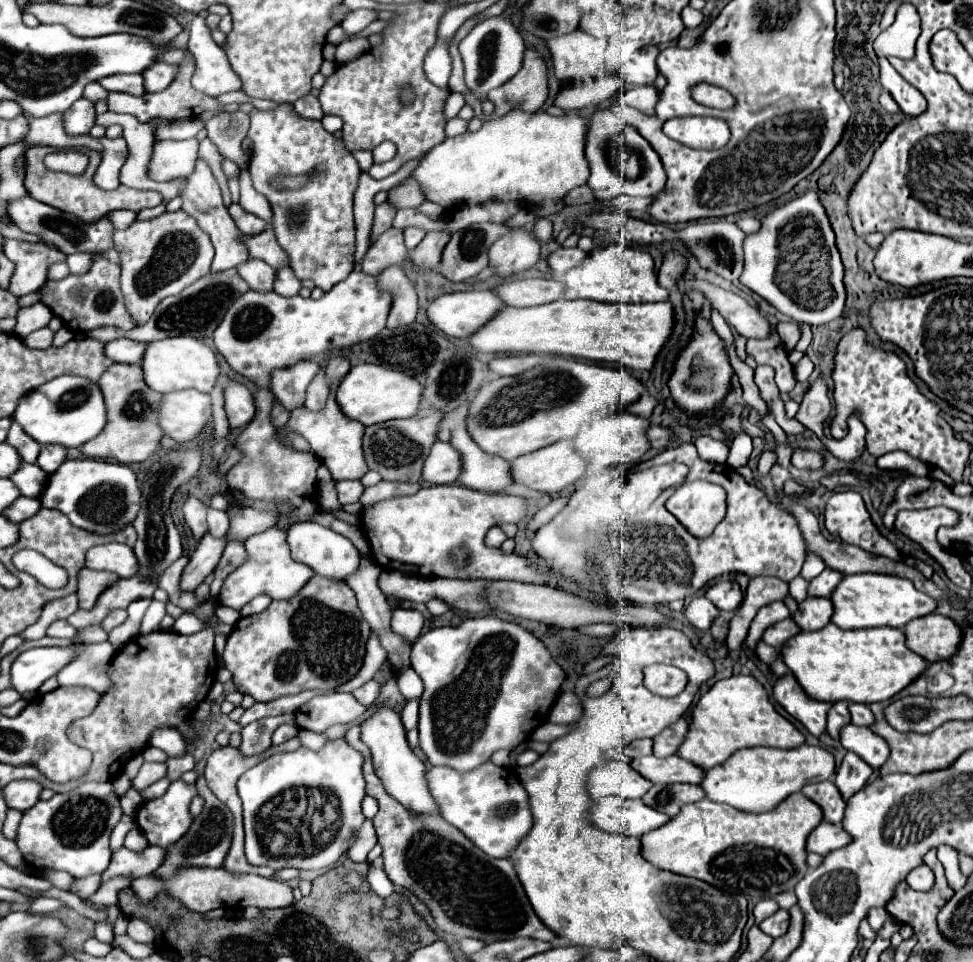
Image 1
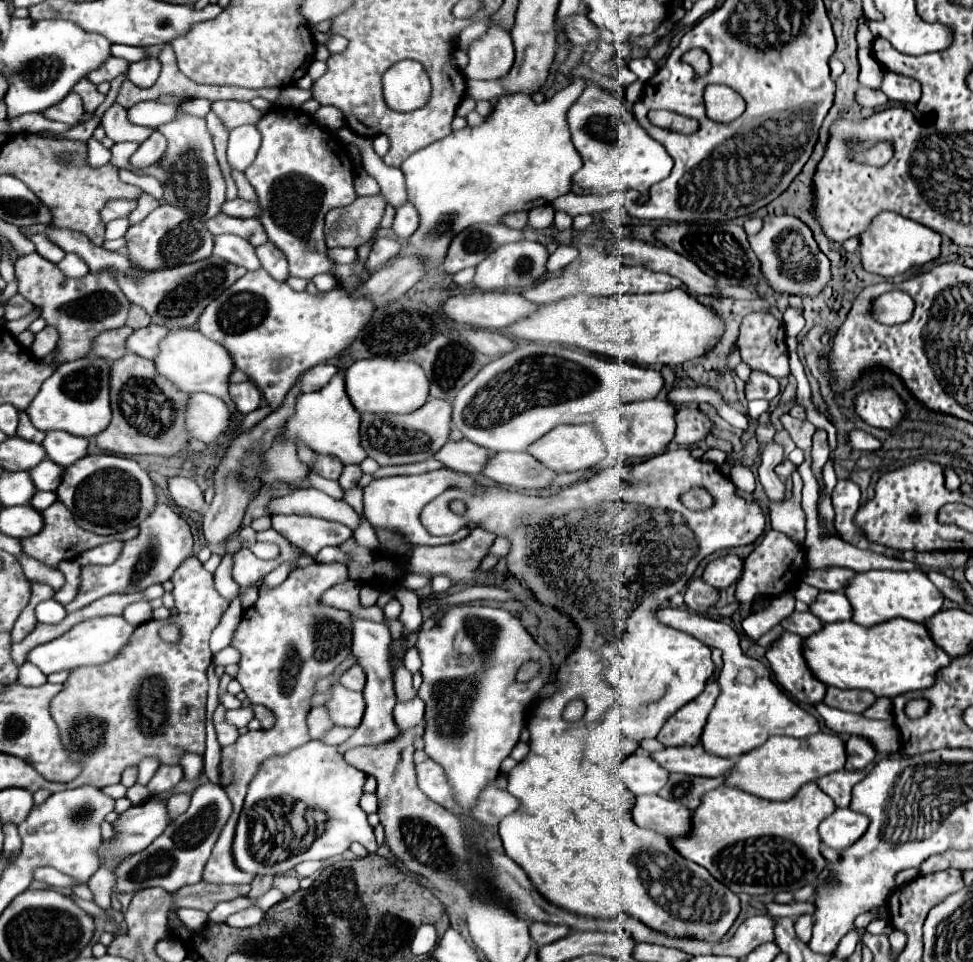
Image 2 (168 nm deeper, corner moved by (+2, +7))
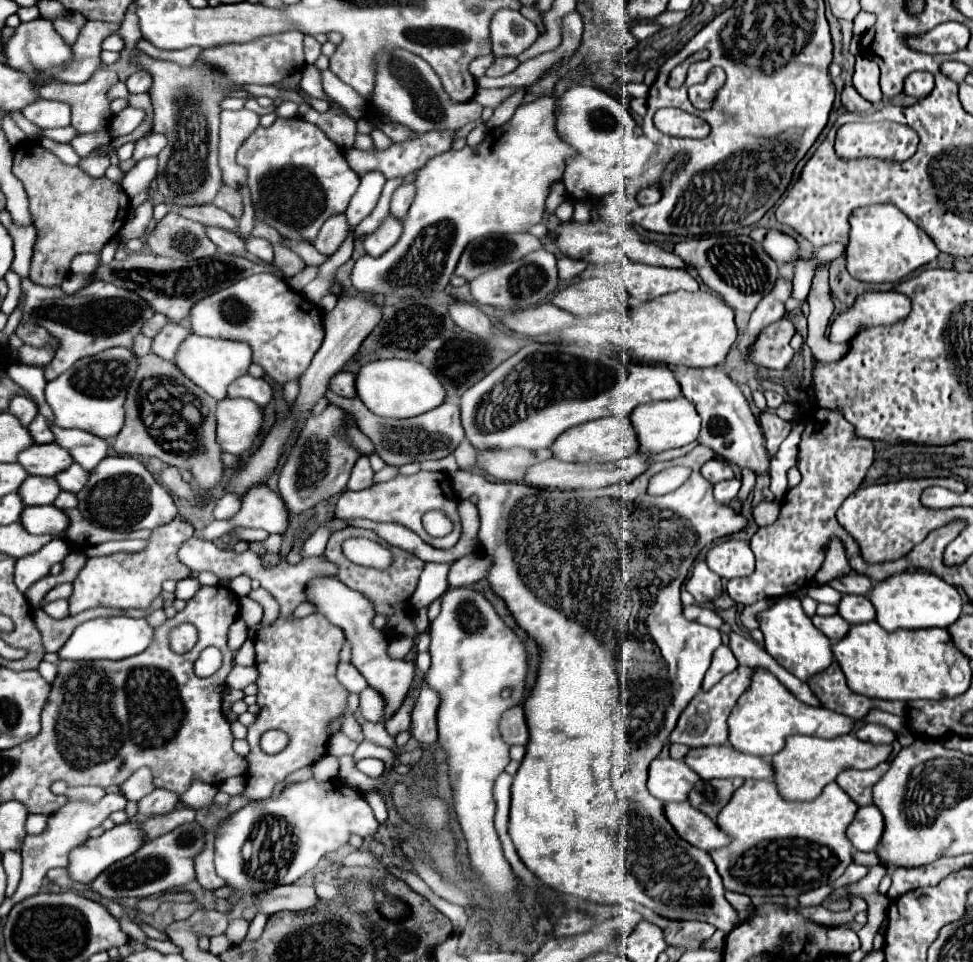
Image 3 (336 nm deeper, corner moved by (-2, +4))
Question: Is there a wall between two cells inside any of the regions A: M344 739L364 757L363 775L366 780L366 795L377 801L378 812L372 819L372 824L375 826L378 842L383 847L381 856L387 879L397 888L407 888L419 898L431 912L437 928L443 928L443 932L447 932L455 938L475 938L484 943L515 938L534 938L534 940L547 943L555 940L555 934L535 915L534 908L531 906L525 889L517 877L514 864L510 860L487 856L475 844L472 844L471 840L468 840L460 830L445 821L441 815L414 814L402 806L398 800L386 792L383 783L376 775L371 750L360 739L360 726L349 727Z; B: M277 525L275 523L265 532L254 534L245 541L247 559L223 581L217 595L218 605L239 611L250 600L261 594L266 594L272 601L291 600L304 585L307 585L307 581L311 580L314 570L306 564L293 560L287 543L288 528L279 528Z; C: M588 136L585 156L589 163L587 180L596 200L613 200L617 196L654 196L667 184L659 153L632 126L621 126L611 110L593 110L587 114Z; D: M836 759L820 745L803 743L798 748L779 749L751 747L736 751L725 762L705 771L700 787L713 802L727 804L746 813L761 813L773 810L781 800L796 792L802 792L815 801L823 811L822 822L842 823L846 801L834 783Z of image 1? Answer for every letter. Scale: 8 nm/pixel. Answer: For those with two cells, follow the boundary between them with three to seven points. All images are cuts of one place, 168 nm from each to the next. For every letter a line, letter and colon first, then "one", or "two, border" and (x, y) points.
A: one
B: one
C: one
D: two, border (832, 778), (807, 783), (800, 791)

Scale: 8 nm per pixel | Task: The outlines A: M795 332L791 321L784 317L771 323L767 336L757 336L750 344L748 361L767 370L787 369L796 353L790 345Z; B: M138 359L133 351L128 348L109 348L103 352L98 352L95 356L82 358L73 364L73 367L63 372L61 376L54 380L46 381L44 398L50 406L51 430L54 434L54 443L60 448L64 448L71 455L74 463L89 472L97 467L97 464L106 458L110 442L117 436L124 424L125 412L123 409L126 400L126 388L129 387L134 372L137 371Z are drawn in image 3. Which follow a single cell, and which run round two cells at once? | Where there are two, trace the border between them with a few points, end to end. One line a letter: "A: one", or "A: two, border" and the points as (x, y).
A: one
B: two, border (51, 425), (89, 431), (109, 442)

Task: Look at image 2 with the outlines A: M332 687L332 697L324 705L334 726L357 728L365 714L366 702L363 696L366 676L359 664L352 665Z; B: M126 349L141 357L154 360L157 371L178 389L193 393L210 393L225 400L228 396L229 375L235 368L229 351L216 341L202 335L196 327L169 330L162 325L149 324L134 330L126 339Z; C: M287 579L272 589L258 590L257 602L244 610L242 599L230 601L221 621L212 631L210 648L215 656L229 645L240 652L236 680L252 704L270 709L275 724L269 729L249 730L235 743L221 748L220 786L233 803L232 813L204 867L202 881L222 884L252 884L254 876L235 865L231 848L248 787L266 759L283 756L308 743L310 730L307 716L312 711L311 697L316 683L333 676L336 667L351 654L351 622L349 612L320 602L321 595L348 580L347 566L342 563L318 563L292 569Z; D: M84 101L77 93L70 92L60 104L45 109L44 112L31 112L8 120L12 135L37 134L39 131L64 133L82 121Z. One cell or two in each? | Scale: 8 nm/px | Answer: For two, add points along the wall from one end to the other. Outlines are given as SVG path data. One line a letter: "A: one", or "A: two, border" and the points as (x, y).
A: two, border (336, 681), (346, 688), (361, 692)
B: two, border (170, 330), (157, 345), (157, 353), (154, 359)
C: two, border (244, 610), (237, 627), (230, 644)
D: two, border (41, 113), (50, 120), (62, 121), (71, 126)

